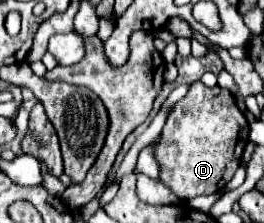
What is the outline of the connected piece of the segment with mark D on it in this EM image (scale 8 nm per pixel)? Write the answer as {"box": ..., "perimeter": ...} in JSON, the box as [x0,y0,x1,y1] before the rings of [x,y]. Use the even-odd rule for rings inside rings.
{"box":[157,81,247,199],"perimeter":[[[193,81],[189,85],[187,95],[175,103],[171,115],[161,133],[161,141],[157,147],[157,159],[161,163],[161,181],[181,199],[193,199],[199,195],[211,195],[219,191],[225,183],[229,183],[241,163],[243,149],[247,145],[247,117],[237,107],[233,93],[225,87],[207,87],[201,81]]]}

